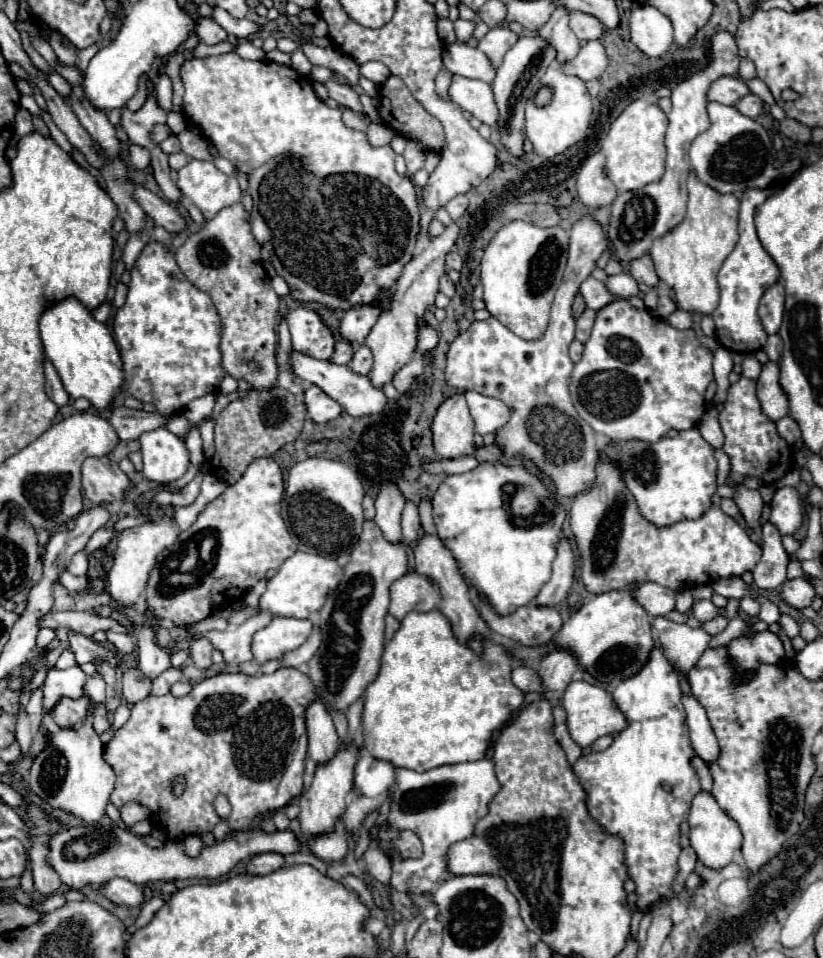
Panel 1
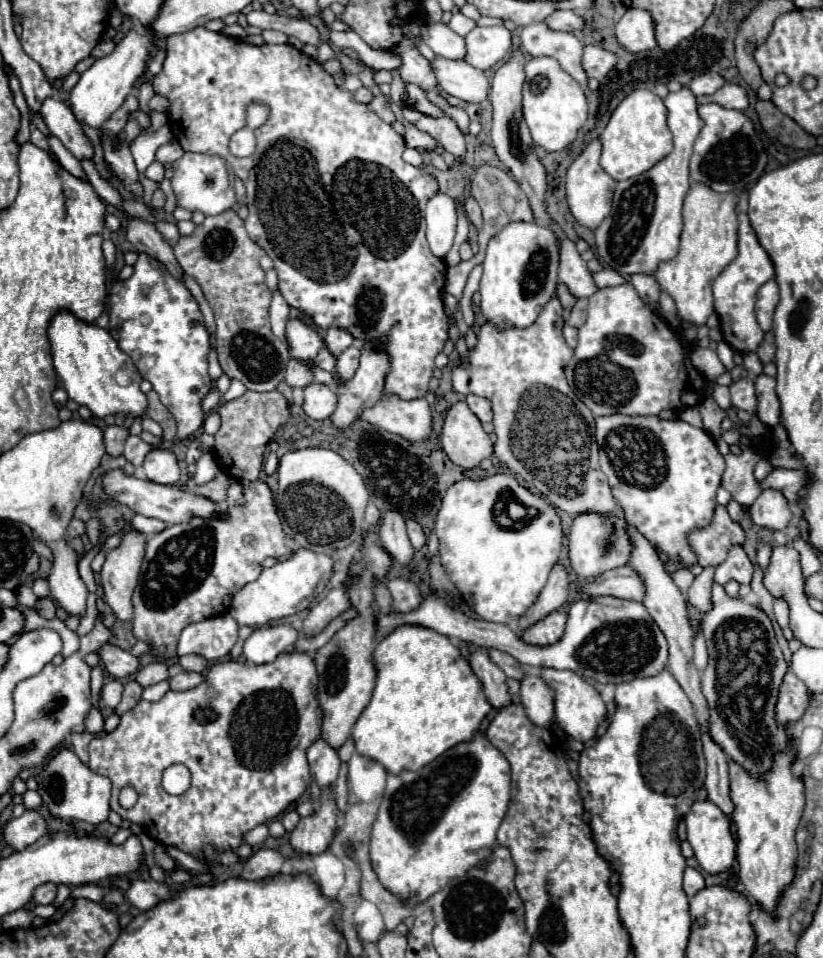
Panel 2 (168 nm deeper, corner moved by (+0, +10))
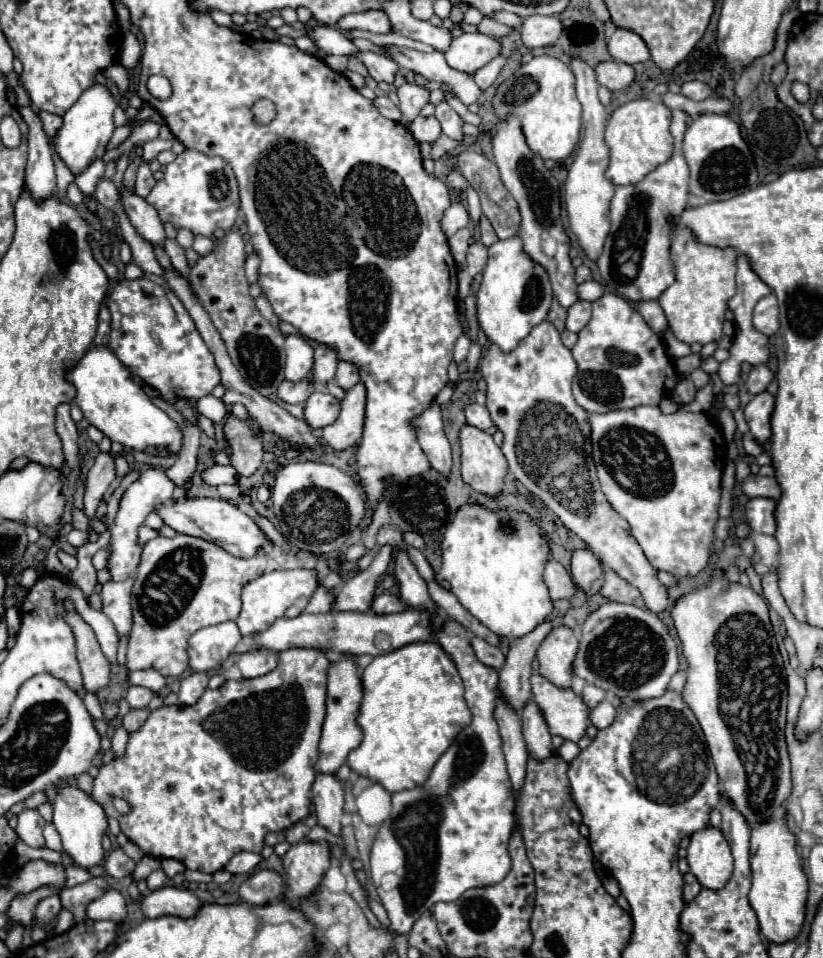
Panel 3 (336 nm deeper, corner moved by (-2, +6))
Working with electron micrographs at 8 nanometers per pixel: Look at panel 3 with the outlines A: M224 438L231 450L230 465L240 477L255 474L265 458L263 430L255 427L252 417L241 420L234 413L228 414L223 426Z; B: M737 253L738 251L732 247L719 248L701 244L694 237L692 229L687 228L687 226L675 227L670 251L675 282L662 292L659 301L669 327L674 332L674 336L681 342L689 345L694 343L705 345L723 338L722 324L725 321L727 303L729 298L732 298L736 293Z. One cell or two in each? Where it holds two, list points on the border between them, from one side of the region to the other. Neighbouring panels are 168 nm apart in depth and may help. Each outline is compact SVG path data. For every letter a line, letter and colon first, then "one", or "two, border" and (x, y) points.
A: one
B: one

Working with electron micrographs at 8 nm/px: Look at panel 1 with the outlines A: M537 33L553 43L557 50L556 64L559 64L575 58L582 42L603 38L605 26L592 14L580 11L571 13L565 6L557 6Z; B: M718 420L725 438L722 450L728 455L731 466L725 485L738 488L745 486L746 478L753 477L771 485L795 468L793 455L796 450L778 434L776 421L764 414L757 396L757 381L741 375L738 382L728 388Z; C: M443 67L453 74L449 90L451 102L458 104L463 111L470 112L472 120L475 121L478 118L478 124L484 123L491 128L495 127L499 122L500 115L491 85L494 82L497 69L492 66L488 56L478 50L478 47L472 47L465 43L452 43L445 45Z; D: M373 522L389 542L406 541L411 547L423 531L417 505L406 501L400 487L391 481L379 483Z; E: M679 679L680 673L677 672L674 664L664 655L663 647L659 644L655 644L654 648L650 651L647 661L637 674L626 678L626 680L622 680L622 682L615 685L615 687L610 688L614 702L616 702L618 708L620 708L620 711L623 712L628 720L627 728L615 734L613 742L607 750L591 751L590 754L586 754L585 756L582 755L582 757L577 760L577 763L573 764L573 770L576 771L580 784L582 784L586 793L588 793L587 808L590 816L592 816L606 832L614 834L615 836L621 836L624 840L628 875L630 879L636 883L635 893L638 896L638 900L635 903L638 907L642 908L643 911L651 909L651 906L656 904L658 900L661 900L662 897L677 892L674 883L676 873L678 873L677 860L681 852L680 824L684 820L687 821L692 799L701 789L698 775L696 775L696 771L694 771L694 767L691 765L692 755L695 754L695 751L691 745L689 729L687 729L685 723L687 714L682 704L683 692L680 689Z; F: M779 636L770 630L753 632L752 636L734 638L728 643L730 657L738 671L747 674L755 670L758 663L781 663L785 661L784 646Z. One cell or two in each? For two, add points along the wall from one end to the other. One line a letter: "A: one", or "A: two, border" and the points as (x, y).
A: two, border (571, 13), (569, 15), (569, 27), (581, 42)
B: one
C: two, border (453, 75), (459, 74), (465, 77), (481, 79), (491, 84)
D: two, border (406, 501), (400, 514), (400, 530), (403, 540)
E: one
F: one

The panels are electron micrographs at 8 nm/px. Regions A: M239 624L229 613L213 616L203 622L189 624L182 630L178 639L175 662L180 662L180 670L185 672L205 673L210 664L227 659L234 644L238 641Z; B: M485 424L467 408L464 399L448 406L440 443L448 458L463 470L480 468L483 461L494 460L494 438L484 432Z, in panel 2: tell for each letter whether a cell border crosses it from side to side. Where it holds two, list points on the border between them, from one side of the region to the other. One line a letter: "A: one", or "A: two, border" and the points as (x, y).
A: two, border (176, 658), (186, 654), (197, 654), (210, 663)
B: one

